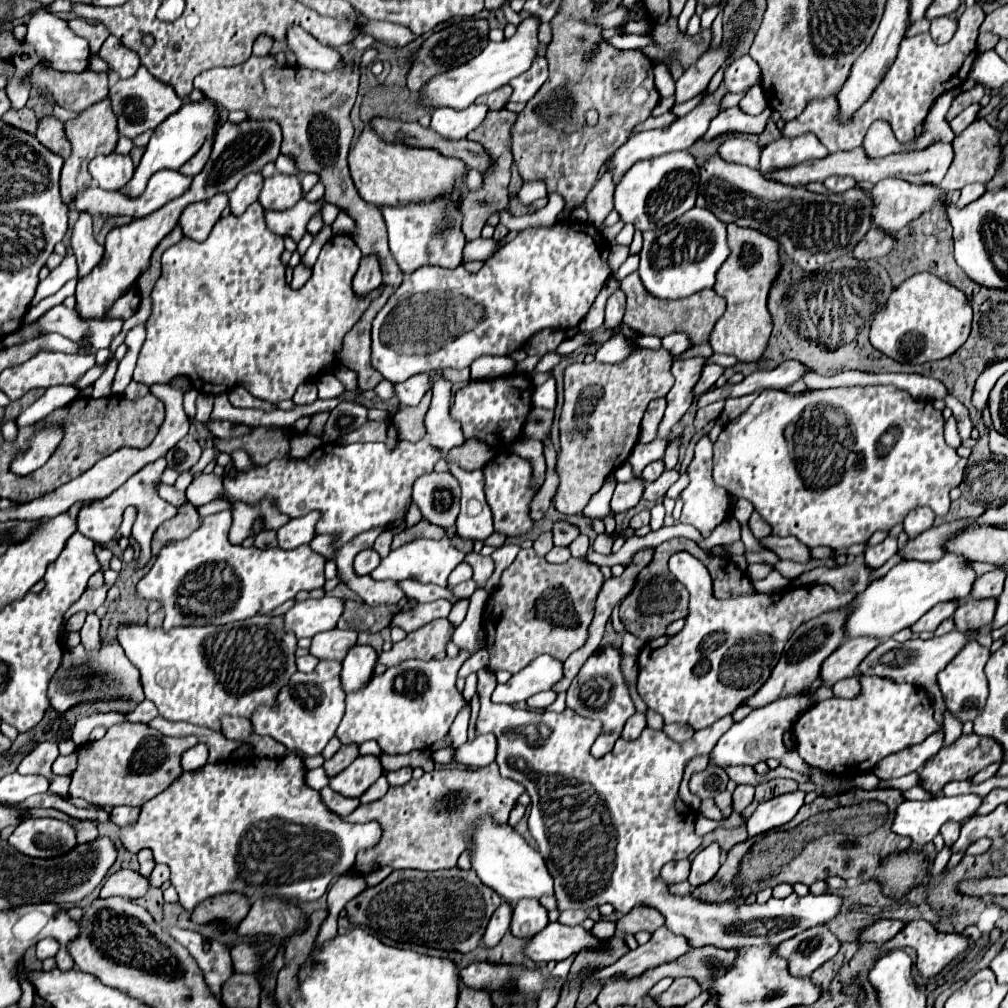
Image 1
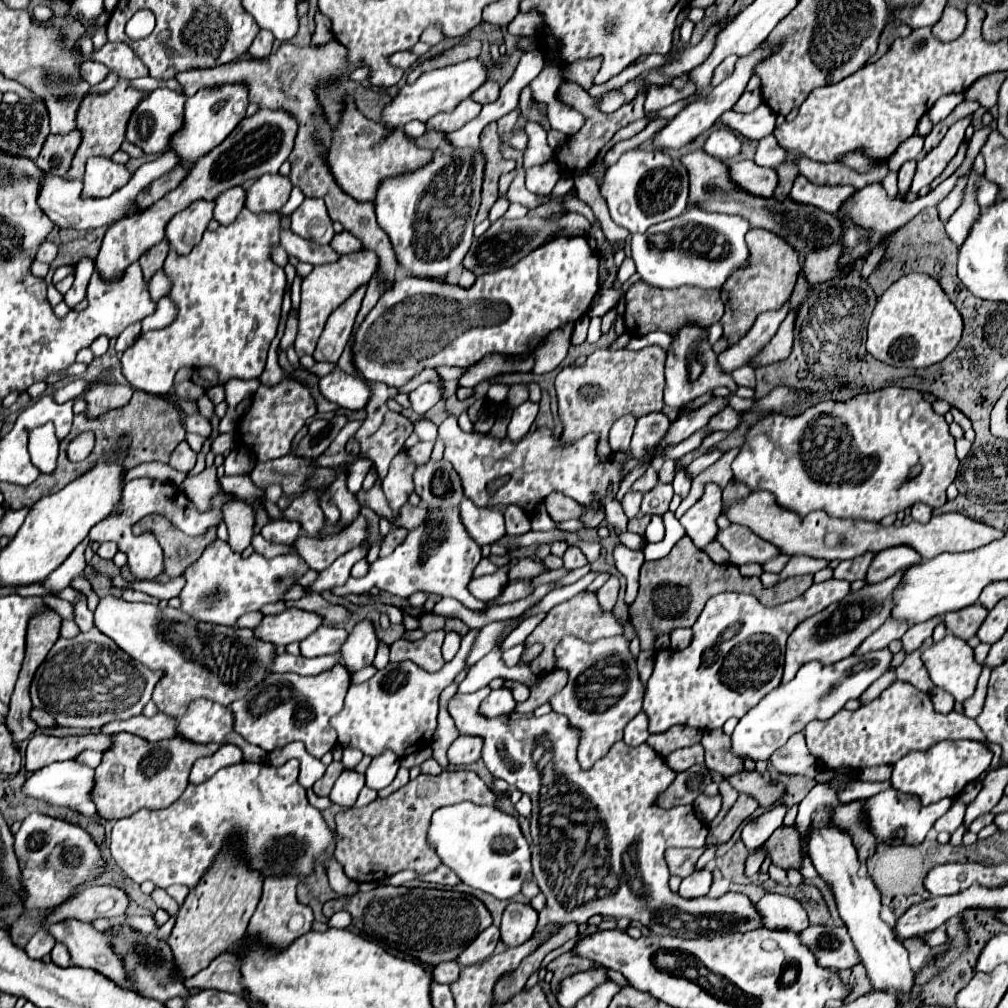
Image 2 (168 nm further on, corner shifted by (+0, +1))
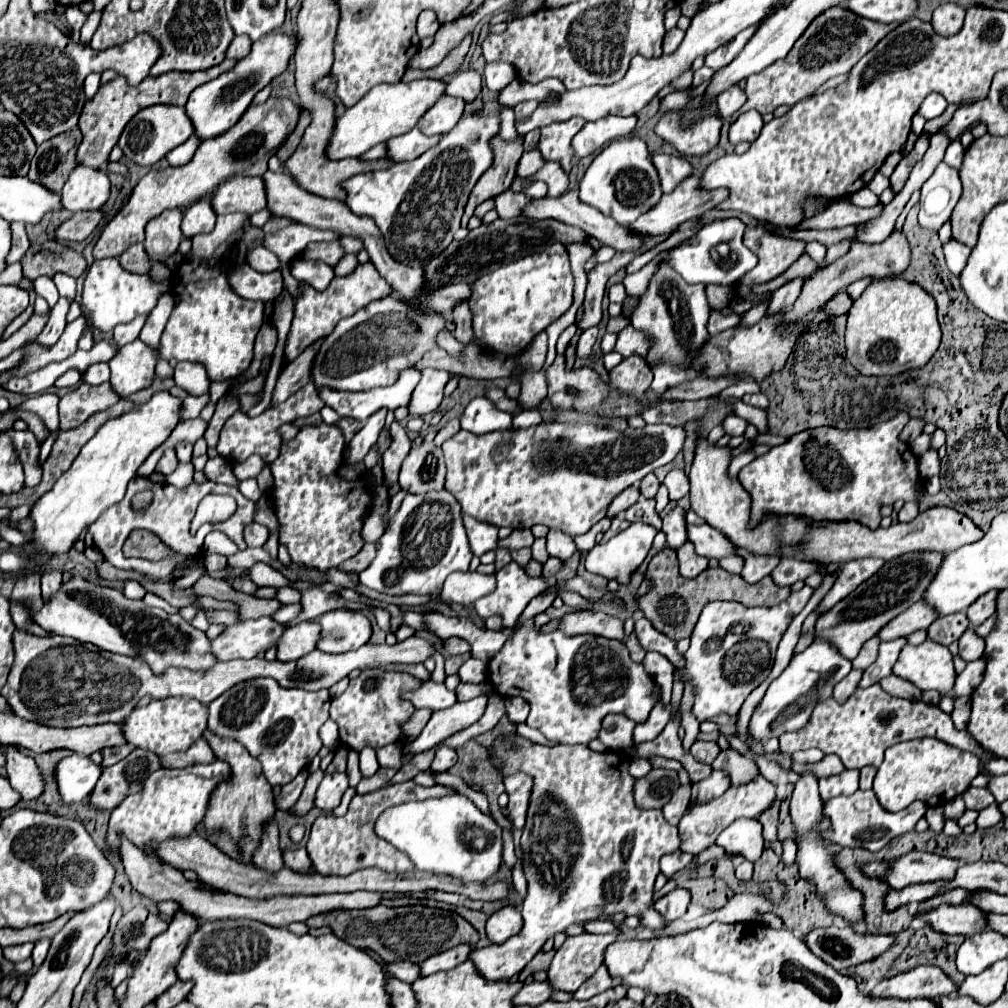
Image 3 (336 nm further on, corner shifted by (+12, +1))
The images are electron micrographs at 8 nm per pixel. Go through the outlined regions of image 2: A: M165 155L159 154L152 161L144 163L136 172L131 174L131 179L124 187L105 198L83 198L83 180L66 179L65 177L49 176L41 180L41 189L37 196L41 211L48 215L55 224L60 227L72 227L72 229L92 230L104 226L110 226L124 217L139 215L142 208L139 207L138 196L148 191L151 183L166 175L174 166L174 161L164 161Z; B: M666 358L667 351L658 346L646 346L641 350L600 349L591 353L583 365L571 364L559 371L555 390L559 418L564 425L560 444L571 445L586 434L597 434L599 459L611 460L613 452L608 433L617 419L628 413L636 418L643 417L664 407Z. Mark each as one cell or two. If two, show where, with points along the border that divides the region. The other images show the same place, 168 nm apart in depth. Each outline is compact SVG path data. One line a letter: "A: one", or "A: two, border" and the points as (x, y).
A: one
B: one

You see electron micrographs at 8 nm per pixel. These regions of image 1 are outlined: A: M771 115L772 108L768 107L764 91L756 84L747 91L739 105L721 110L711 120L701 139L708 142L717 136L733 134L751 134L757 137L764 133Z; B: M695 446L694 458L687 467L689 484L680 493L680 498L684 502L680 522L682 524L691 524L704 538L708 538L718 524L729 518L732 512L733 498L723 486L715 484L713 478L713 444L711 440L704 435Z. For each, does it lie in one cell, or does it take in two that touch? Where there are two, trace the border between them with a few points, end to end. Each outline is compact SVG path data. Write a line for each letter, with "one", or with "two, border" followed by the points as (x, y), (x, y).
A: two, border (739, 105), (741, 111), (751, 115), (759, 114), (767, 107)
B: one

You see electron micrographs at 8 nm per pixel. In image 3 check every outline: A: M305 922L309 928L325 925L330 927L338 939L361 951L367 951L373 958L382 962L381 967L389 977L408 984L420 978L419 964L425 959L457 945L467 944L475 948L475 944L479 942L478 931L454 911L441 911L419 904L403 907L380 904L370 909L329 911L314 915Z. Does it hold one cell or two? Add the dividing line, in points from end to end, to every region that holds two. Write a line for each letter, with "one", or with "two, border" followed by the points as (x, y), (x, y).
A: two, border (382, 963), (406, 959), (418, 964)

